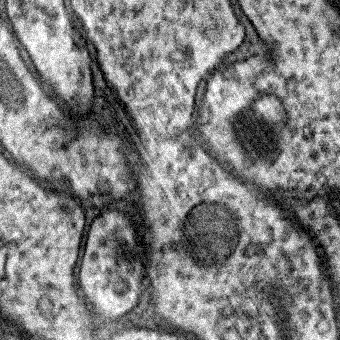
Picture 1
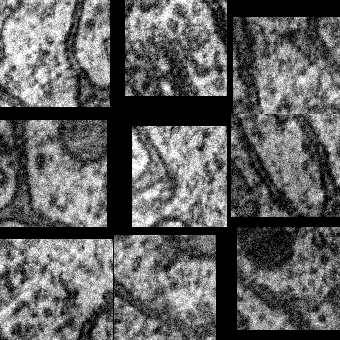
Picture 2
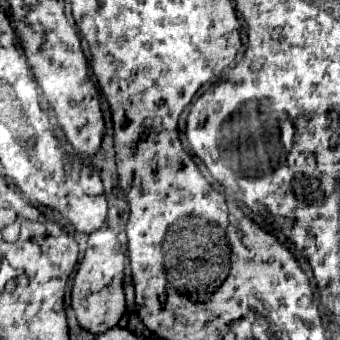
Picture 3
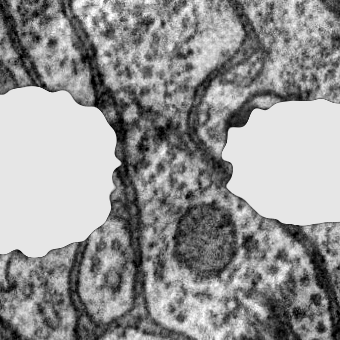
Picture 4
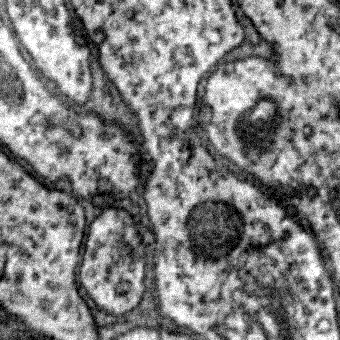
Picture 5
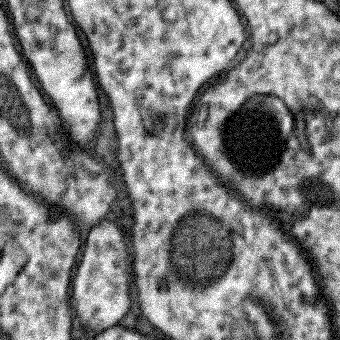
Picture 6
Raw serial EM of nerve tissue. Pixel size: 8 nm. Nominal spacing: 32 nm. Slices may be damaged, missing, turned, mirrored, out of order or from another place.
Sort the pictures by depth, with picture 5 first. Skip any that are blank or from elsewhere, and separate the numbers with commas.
5, 1, 2, 4, 6, 3

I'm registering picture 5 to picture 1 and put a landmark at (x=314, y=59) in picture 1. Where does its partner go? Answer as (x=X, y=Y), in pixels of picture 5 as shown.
(x=314, y=59)

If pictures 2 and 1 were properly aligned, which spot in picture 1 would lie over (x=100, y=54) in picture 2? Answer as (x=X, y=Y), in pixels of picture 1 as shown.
(x=104, y=287)

